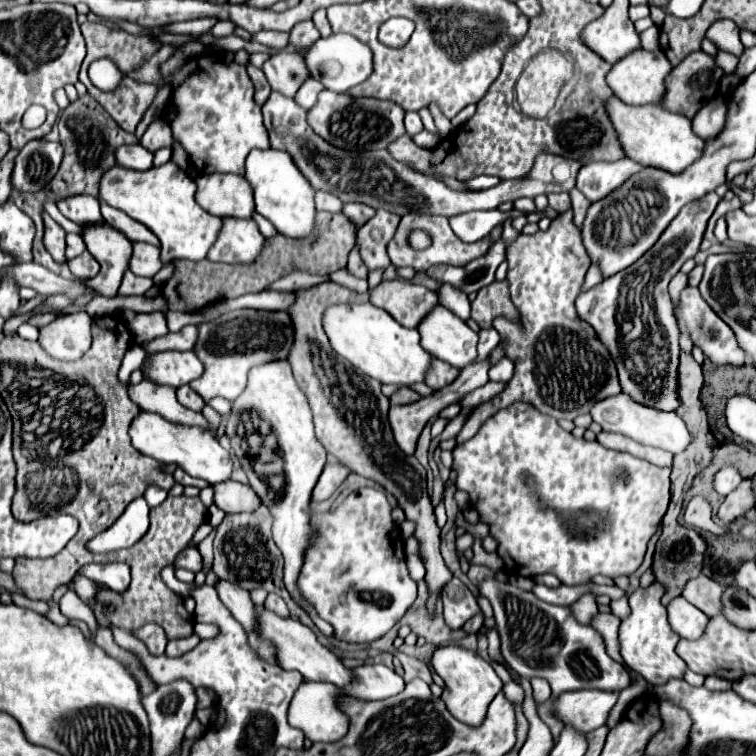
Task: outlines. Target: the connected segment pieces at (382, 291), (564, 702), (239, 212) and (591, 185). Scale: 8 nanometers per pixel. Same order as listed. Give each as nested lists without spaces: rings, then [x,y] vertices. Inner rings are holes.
[[[396,278],[396,280],[382,280],[376,288],[370,288],[370,304],[386,310],[394,320],[398,320],[404,328],[416,328],[420,324],[420,320],[438,304],[438,296],[436,292],[412,284],[404,278]]]
[[[576,690],[562,692],[554,700],[554,716],[562,724],[572,724],[580,732],[590,732],[606,724],[608,712],[618,700],[618,692],[604,690]]]
[[[204,174],[196,178],[196,202],[214,216],[250,218],[254,212],[254,196],[248,180],[236,174]]]
[[[630,158],[616,162],[596,162],[584,164],[576,178],[576,188],[590,200],[596,202],[624,184],[632,174],[640,172],[642,166]]]

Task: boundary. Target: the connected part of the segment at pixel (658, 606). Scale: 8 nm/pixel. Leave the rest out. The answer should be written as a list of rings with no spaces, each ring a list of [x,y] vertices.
[[[652,584],[646,590],[638,588],[636,592],[632,592],[628,596],[632,614],[626,620],[622,620],[622,624],[620,624],[622,660],[654,686],[666,684],[672,678],[684,678],[684,672],[688,670],[688,664],[676,654],[676,644],[678,644],[680,636],[676,636],[676,632],[672,632],[672,628],[668,624],[666,608],[660,602],[662,594],[664,594],[664,588],[660,584]]]

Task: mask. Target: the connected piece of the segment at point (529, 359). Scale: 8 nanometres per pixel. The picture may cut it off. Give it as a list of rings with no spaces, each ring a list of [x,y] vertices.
[[[572,210],[558,214],[546,232],[520,234],[508,248],[506,260],[510,296],[522,314],[522,326],[506,318],[496,318],[494,328],[500,332],[500,340],[508,340],[508,358],[514,362],[514,376],[498,396],[478,404],[470,412],[456,436],[458,442],[472,438],[486,418],[516,400],[530,402],[556,420],[574,420],[590,412],[598,400],[618,394],[618,374],[608,350],[596,338],[592,326],[580,320],[574,310],[574,300],[580,294],[590,260],[582,246],[580,230],[572,220]]]

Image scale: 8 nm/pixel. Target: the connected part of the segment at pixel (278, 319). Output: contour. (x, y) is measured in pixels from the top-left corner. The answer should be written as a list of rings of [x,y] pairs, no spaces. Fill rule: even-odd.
[[[234,310],[216,320],[198,324],[198,340],[194,354],[204,364],[204,374],[190,384],[206,402],[214,396],[234,400],[246,388],[246,374],[252,366],[288,358],[294,340],[292,322],[286,312],[266,312],[266,310]]]

